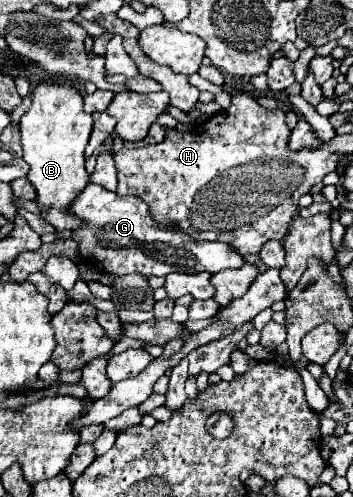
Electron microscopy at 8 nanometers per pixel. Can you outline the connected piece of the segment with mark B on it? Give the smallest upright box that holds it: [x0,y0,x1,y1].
[21,84,93,232]

